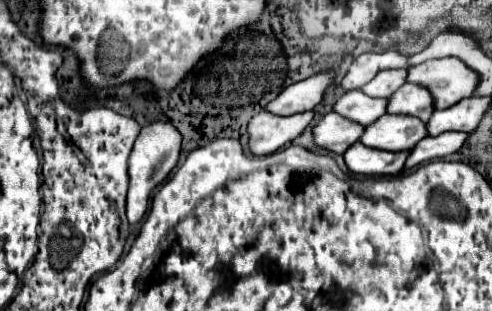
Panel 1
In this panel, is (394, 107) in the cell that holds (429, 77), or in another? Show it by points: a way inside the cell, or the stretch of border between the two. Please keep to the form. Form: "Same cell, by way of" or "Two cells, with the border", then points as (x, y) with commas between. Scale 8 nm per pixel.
Two cells, with the border (406, 83), (413, 83), (418, 84), (419, 86), (424, 86), (431, 93), (434, 110)

